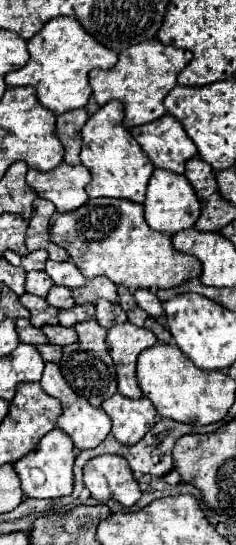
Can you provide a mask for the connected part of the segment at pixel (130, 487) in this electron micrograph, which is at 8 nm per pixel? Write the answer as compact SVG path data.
M102 454L84 466L84 486L94 500L116 500L130 508L140 500L140 486L132 476L128 462L116 454Z

